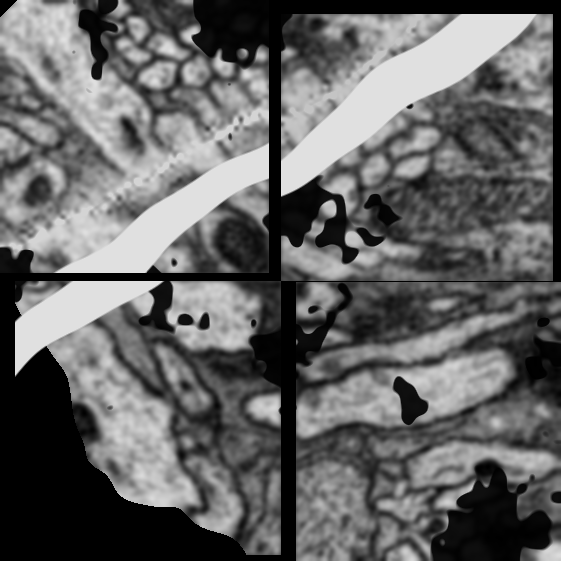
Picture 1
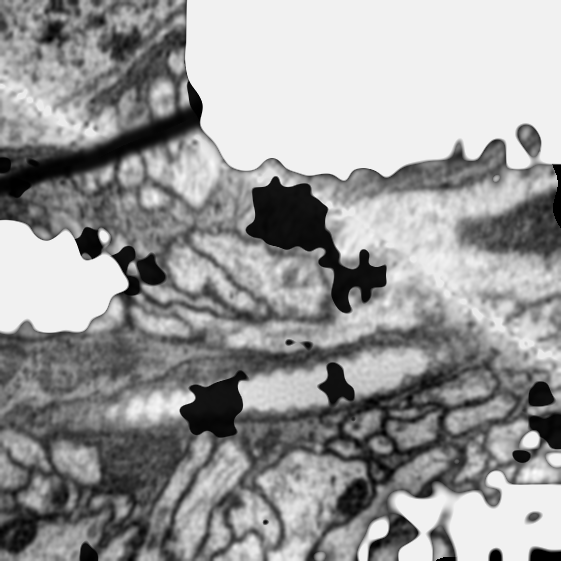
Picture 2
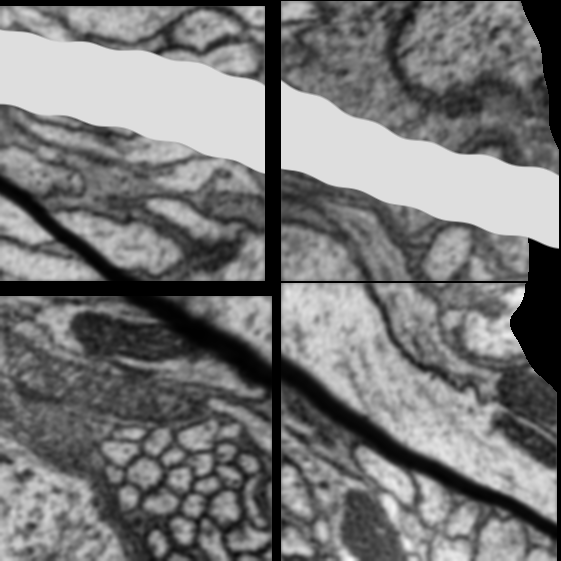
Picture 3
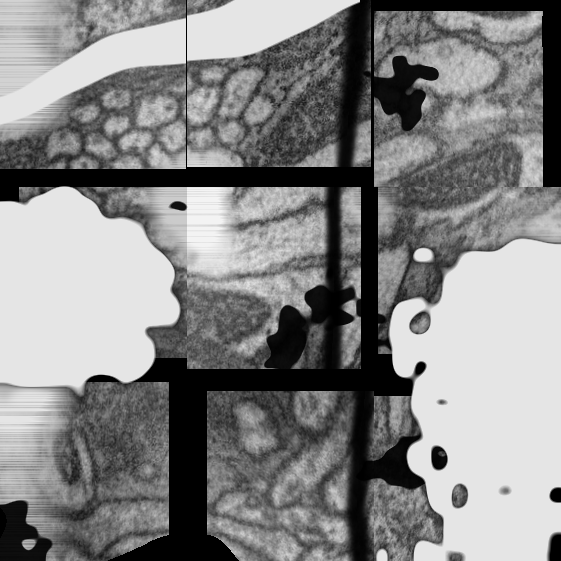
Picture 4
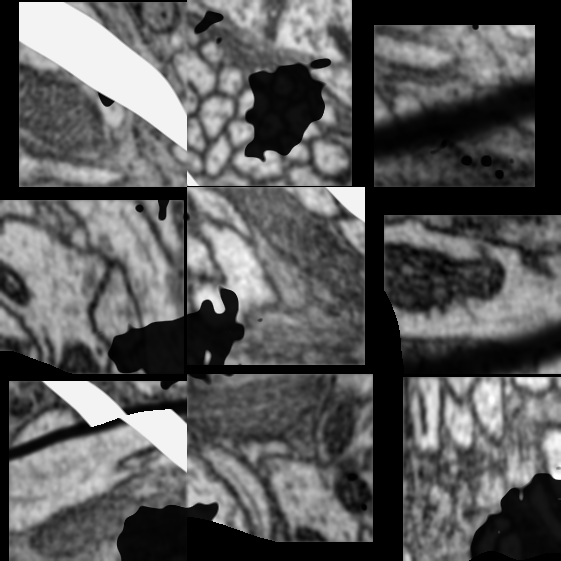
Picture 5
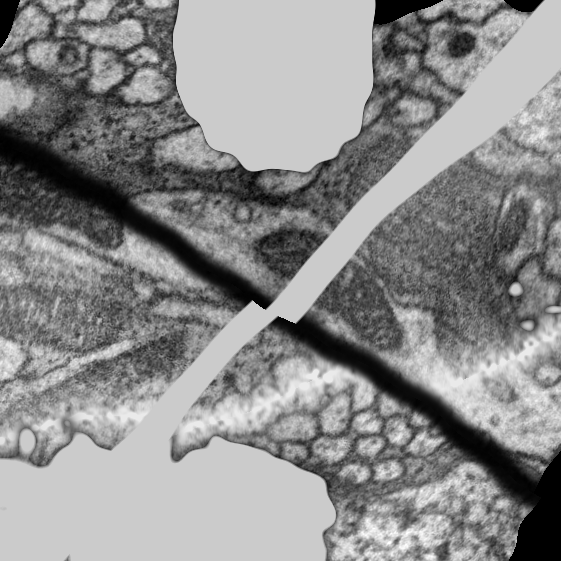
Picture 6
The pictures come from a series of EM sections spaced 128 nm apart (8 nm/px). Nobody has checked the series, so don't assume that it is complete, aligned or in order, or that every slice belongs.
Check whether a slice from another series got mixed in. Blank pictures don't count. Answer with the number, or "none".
none

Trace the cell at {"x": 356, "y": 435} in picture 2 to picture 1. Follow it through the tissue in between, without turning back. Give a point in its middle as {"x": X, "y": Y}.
{"x": 454, "y": 463}

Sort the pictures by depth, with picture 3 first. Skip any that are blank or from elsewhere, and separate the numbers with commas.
3, 1, 4, 6, 5, 2

